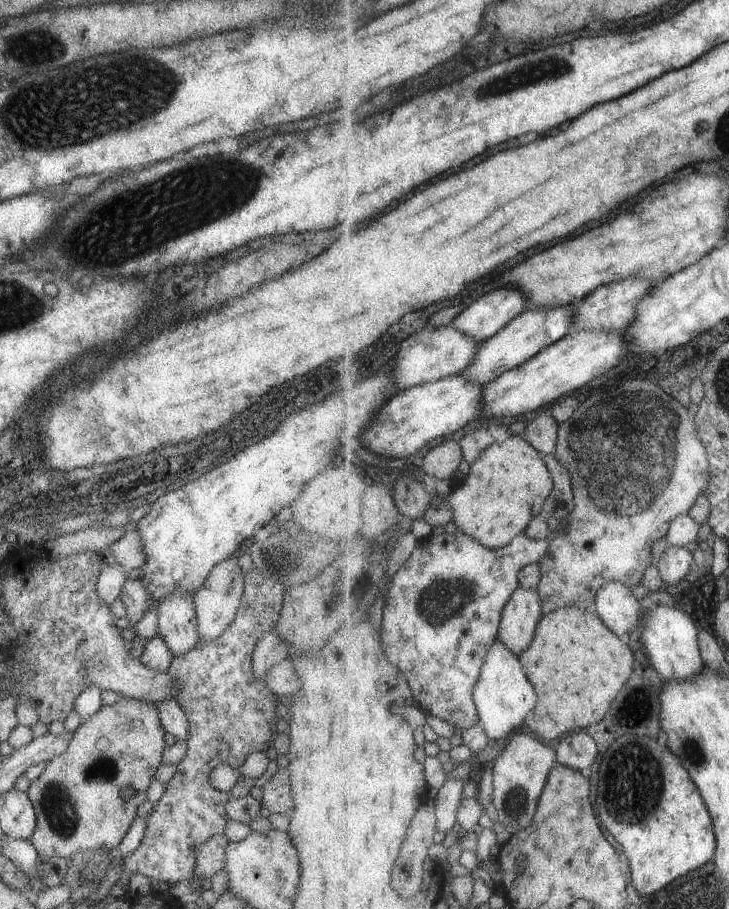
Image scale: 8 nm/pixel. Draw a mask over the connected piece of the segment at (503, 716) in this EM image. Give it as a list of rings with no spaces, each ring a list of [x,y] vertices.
[[[496,641],[487,653],[478,686],[474,692],[480,722],[489,738],[510,738],[537,706],[537,692],[529,680],[522,661],[503,641]]]

